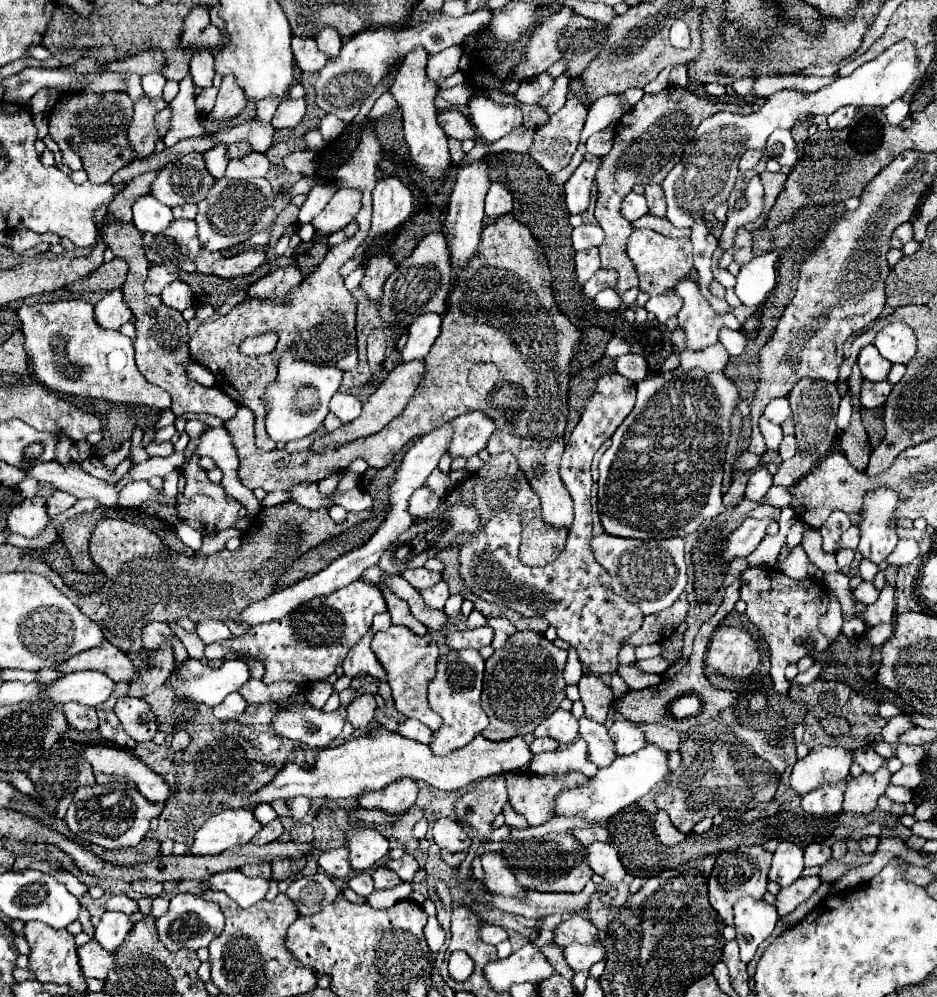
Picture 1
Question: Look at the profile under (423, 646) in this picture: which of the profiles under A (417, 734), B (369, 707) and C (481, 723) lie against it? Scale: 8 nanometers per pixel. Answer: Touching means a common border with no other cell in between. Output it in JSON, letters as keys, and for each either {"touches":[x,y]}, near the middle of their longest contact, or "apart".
{"A":{"touches":[422,723]},"B":"apart","C":{"touches":[427,698]}}

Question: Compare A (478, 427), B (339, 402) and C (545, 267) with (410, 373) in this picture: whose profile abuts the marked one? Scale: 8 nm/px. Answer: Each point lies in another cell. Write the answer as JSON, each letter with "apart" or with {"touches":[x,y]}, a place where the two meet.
{"A":"apart","B":{"touches":[355,417]},"C":{"touches":[384,426]}}

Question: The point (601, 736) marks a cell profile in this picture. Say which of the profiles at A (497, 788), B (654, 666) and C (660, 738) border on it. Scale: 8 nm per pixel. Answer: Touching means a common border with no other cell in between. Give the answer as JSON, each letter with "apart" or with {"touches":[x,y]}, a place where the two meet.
{"A":"apart","B":"apart","C":"apart"}

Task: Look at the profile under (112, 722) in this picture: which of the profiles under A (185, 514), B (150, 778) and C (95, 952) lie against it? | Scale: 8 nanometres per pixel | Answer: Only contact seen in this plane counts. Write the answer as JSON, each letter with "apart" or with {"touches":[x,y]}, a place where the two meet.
{"A":"apart","B":{"touches":[118,746]},"C":"apart"}

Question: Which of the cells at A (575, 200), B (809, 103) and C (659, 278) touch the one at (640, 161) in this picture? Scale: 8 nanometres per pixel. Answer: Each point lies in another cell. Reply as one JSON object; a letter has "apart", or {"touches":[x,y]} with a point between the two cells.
{"A":{"touches":[596,171]},"B":{"touches":[694,134]},"C":{"touches":[630,258]}}

